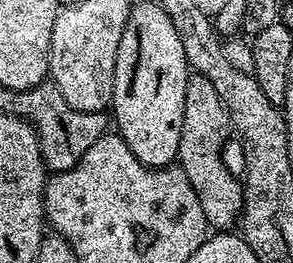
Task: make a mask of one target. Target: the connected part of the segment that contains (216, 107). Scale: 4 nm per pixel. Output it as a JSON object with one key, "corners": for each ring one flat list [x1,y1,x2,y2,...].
{"corners":[[192,73,188,76,188,84,186,85,186,113,182,117,182,141,180,142,180,153,178,156,178,166,180,166,186,173,186,177,190,177,190,185,194,185,194,193,198,193,198,201,202,201,202,213,206,213,206,221,208,222,209,228,215,229,217,232,224,233,232,227,241,222,244,214,244,184,239,178,236,179,232,176,232,171,227,167,226,164,220,160,220,150,224,147,224,142,228,139,228,131,230,135,230,128,232,127,232,118,228,115,228,108,224,105,224,99,218,97,218,89,214,89,214,85,206,77]]}

